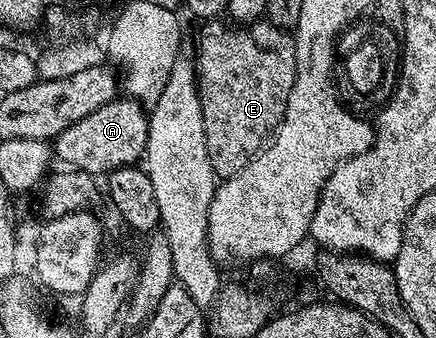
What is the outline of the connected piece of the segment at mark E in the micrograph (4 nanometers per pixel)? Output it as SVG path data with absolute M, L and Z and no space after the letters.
M213 19L200 33L200 54L194 60L198 66L202 120L205 124L206 149L217 178L233 177L242 171L252 158L273 136L284 118L288 96L296 78L296 38L289 30L280 29L261 19L237 27L223 25L223 20Z

